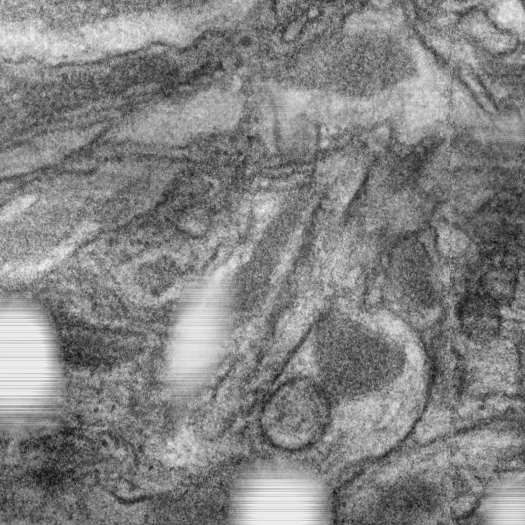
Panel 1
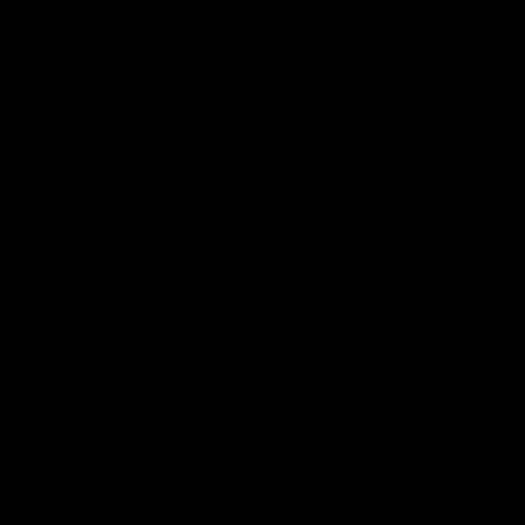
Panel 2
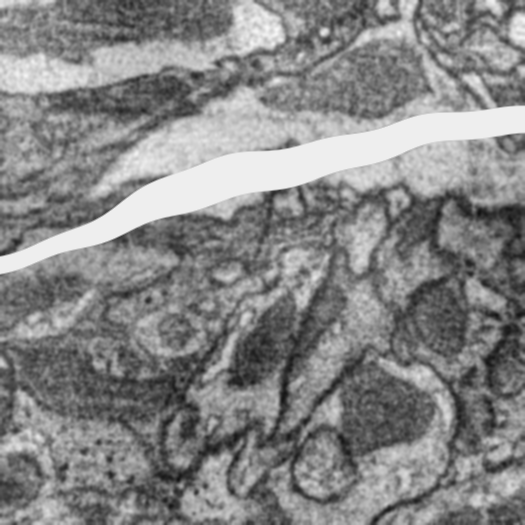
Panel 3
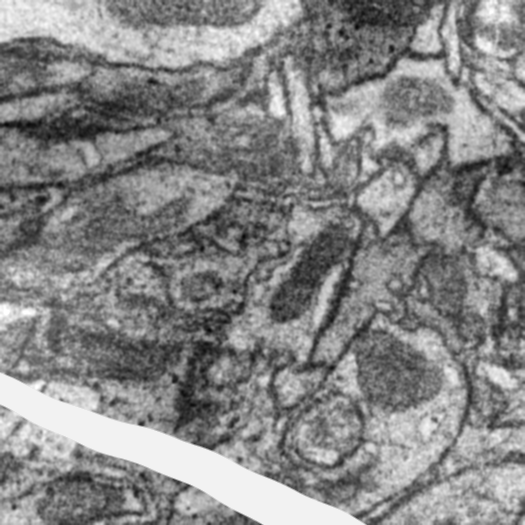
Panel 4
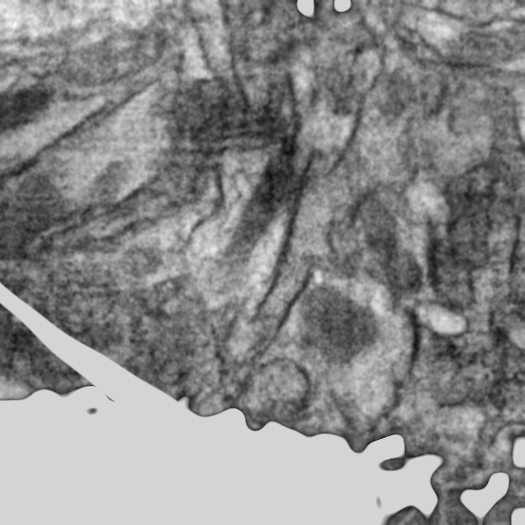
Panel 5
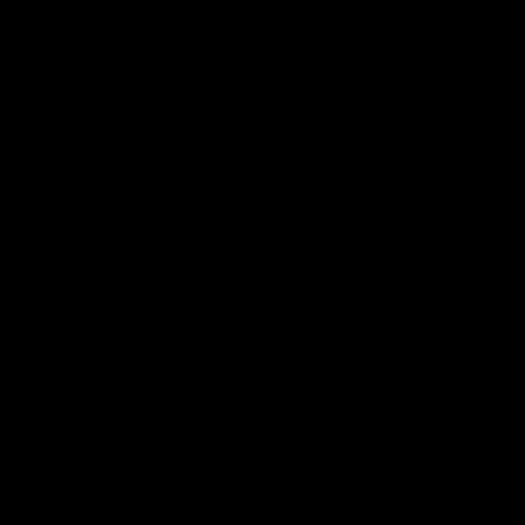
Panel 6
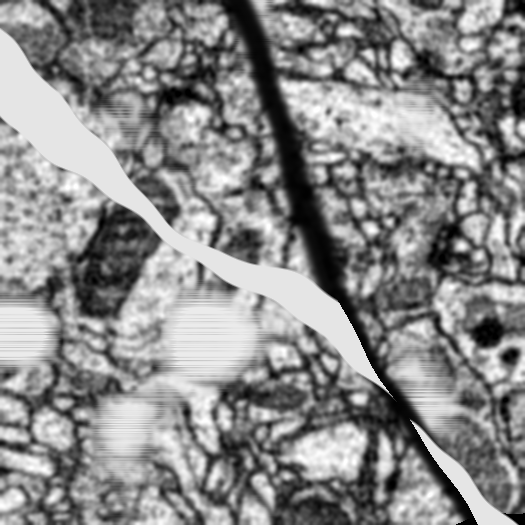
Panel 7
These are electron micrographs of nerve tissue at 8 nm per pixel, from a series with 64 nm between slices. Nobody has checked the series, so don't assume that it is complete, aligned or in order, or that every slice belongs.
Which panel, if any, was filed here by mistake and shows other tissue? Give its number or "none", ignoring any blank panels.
7

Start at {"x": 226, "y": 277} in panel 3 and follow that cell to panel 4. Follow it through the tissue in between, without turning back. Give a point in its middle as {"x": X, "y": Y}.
{"x": 230, "y": 240}

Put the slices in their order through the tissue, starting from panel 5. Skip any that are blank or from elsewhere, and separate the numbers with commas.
5, 4, 1, 3

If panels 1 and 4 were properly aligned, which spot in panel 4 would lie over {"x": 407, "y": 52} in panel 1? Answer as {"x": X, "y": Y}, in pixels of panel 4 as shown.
{"x": 452, "y": 92}

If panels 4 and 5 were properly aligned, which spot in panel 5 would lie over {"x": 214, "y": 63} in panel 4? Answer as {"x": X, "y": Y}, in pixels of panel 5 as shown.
{"x": 126, "y": 34}

